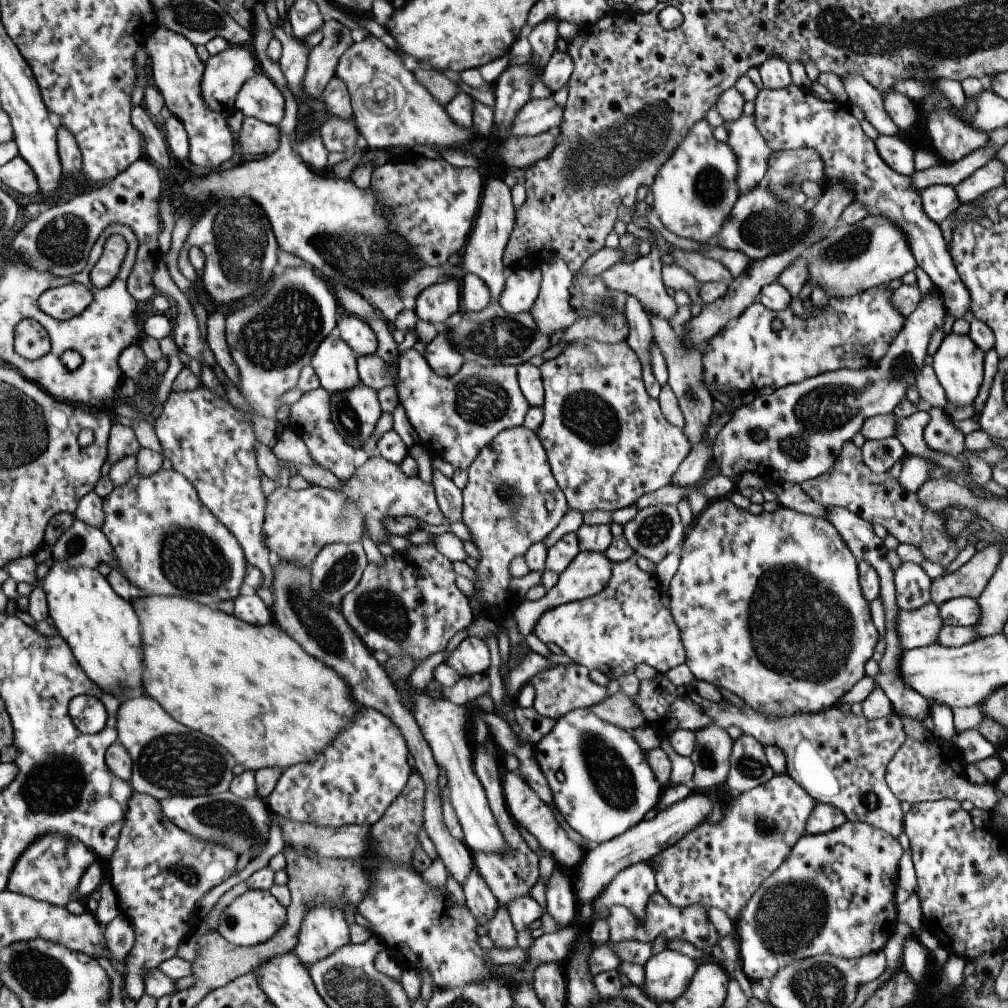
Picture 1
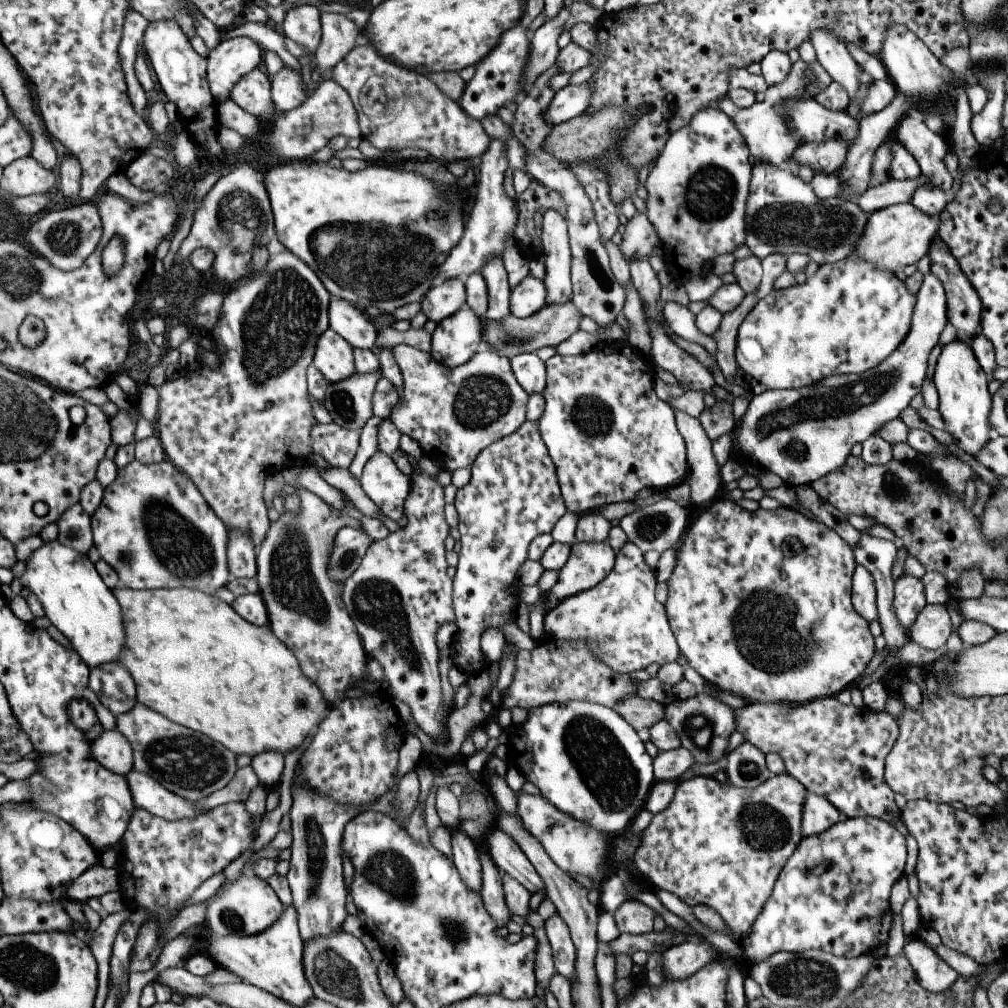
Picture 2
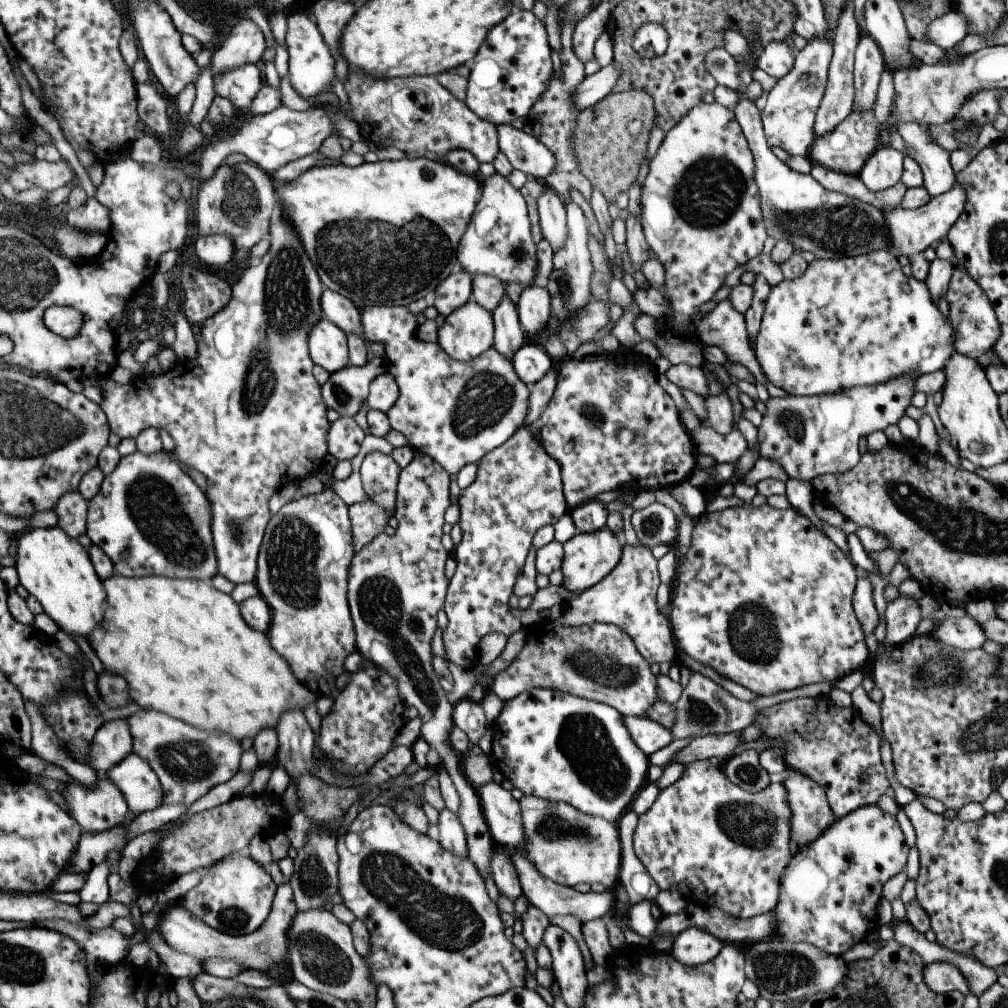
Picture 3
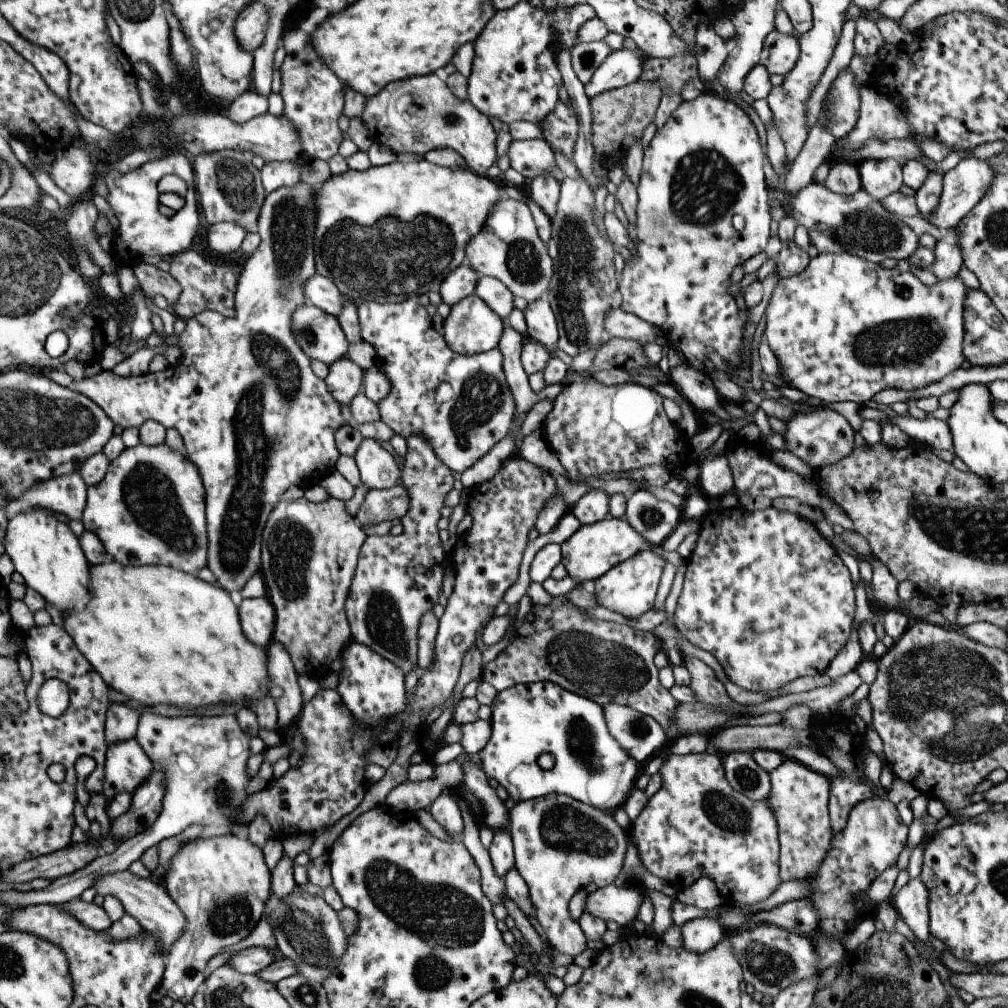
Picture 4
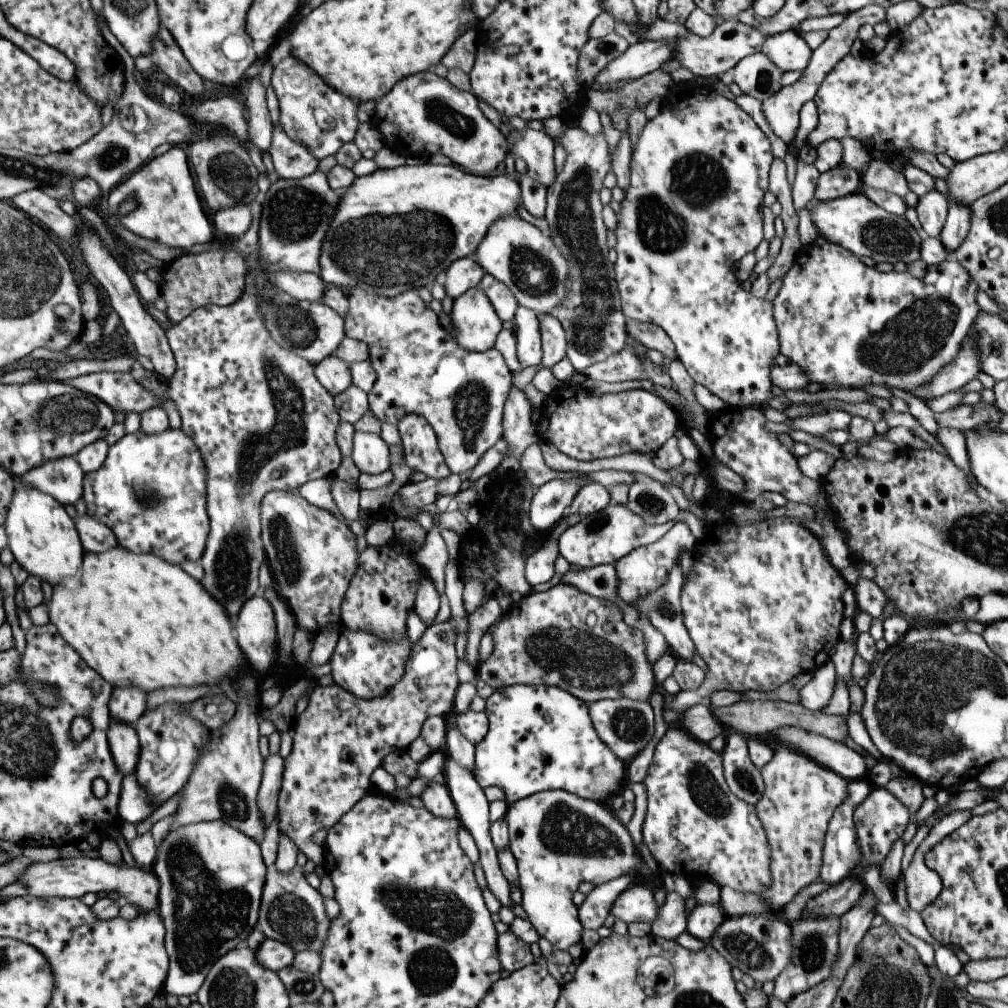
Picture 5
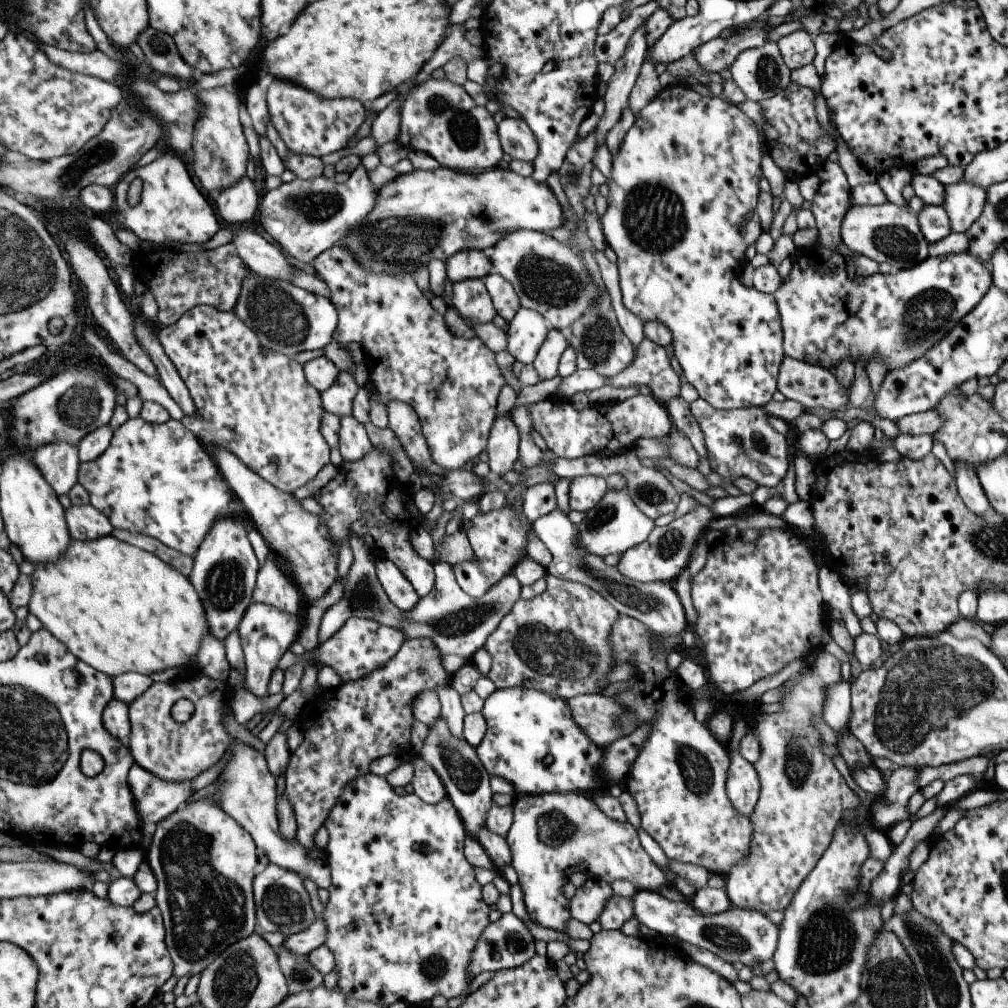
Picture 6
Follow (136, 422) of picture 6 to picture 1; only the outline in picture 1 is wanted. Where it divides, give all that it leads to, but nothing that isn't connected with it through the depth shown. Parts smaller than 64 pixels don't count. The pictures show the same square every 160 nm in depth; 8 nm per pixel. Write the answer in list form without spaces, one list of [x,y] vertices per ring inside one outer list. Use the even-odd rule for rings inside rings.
[[[160,468],[148,477],[140,477],[135,474],[123,486],[114,486],[114,489],[108,496],[102,498],[102,509],[104,521],[99,530],[105,535],[108,543],[111,544],[114,550],[114,557],[117,559],[118,568],[121,570],[121,574],[125,575],[125,578],[133,586],[134,590],[142,590],[147,597],[149,595],[181,596],[181,598],[189,598],[193,602],[199,602],[199,604],[205,604],[208,607],[214,607],[218,602],[223,602],[223,600],[234,600],[238,595],[239,586],[243,582],[246,569],[243,551],[233,534],[202,505],[202,502],[196,495],[196,490],[182,474],[179,474],[172,468],[167,471],[163,471]]]

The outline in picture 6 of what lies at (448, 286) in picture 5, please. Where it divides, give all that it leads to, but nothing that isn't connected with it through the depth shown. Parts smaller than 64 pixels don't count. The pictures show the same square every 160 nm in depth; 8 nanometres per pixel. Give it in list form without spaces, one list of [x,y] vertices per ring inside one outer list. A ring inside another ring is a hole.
[[[464,250],[452,254],[445,260],[446,278],[451,283],[468,281],[469,279],[482,279],[491,272],[491,262],[487,252]]]

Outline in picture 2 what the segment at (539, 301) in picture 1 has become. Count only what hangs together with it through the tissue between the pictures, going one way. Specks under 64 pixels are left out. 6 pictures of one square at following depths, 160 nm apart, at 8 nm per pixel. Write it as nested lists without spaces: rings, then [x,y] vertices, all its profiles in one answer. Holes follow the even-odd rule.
[[[554,210],[542,216],[545,305],[562,305],[570,300],[570,248],[564,218]]]

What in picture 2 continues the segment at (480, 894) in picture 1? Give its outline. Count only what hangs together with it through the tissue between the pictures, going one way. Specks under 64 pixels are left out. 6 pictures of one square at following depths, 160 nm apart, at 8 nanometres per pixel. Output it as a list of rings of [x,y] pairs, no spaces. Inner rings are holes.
[[[461,830],[450,832],[453,865],[465,888],[474,893],[481,890],[481,865],[474,842]]]

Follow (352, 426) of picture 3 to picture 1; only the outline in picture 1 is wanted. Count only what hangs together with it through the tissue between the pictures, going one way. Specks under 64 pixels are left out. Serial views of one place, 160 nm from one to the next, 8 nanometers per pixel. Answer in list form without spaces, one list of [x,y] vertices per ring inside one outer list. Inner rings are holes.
[[[310,365],[301,367],[295,387],[302,392],[302,395],[290,406],[290,413],[285,423],[304,442],[309,458],[314,464],[329,470],[339,481],[346,481],[353,474],[355,468],[353,465],[354,450],[340,434],[337,434],[330,419],[329,394],[320,387],[318,378]]]

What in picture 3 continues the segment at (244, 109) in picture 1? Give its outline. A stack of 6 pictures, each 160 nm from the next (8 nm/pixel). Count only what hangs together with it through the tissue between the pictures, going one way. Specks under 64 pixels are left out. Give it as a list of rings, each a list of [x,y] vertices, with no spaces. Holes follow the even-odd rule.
[[[252,64],[213,75],[212,81],[215,94],[226,98],[239,110],[250,108],[252,98],[264,84],[260,67]]]

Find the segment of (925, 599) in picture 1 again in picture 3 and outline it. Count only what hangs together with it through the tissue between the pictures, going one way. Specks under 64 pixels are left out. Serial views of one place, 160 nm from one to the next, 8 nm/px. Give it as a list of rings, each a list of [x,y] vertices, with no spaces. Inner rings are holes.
[[[897,595],[895,600],[889,601],[884,613],[886,646],[897,647],[909,639],[920,619],[917,600]]]

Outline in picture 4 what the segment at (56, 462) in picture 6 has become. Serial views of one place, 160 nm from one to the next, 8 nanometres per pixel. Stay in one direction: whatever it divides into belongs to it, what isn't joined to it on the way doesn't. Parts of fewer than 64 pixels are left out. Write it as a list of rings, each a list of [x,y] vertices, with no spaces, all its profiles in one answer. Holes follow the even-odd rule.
[[[77,470],[69,474],[49,477],[25,490],[17,500],[11,501],[7,514],[15,518],[19,512],[26,512],[33,506],[47,507],[56,514],[64,514],[70,520],[80,520],[86,502],[86,487]]]

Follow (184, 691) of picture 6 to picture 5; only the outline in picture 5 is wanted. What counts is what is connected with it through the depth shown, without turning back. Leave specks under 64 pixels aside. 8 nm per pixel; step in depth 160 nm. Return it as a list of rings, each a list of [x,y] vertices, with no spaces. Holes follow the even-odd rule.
[[[169,703],[159,705],[153,712],[145,712],[134,722],[140,749],[134,777],[144,791],[146,800],[158,807],[173,794],[180,792],[187,782],[196,756],[204,749],[211,735],[200,722],[193,720],[187,713],[188,704]]]

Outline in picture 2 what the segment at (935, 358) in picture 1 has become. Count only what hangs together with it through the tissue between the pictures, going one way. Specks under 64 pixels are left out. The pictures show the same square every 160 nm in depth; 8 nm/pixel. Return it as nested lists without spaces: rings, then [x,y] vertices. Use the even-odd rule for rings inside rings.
[[[954,339],[941,347],[932,375],[938,394],[937,410],[945,424],[944,432],[953,437],[955,446],[970,456],[995,436],[988,423],[991,404],[987,392],[988,381],[966,340]]]

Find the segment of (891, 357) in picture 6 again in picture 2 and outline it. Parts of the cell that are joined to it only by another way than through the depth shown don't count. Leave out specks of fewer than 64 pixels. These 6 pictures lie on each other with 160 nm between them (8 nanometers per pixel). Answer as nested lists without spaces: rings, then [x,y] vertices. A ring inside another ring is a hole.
[[[853,256],[845,257],[844,260],[833,264],[822,264],[817,267],[815,274],[811,278],[806,278],[800,285],[795,284],[786,289],[772,289],[767,296],[760,298],[756,305],[745,315],[743,322],[736,330],[736,343],[734,346],[736,368],[739,368],[745,374],[744,378],[746,377],[746,380],[751,379],[754,383],[760,382],[765,384],[765,388],[769,389],[798,389],[812,385],[814,382],[819,382],[829,375],[864,373],[866,370],[881,364],[884,358],[893,352],[896,346],[906,337],[915,302],[916,298],[909,294],[903,282],[899,281],[892,272],[874,269],[869,263],[859,261]]]

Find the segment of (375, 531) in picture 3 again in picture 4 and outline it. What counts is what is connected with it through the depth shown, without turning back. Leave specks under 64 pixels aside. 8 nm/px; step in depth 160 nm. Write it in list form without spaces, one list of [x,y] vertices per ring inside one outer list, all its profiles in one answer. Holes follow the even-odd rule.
[[[397,484],[388,490],[369,489],[363,496],[363,502],[354,518],[359,527],[379,524],[379,522],[394,522],[401,519],[409,510],[407,490]]]

